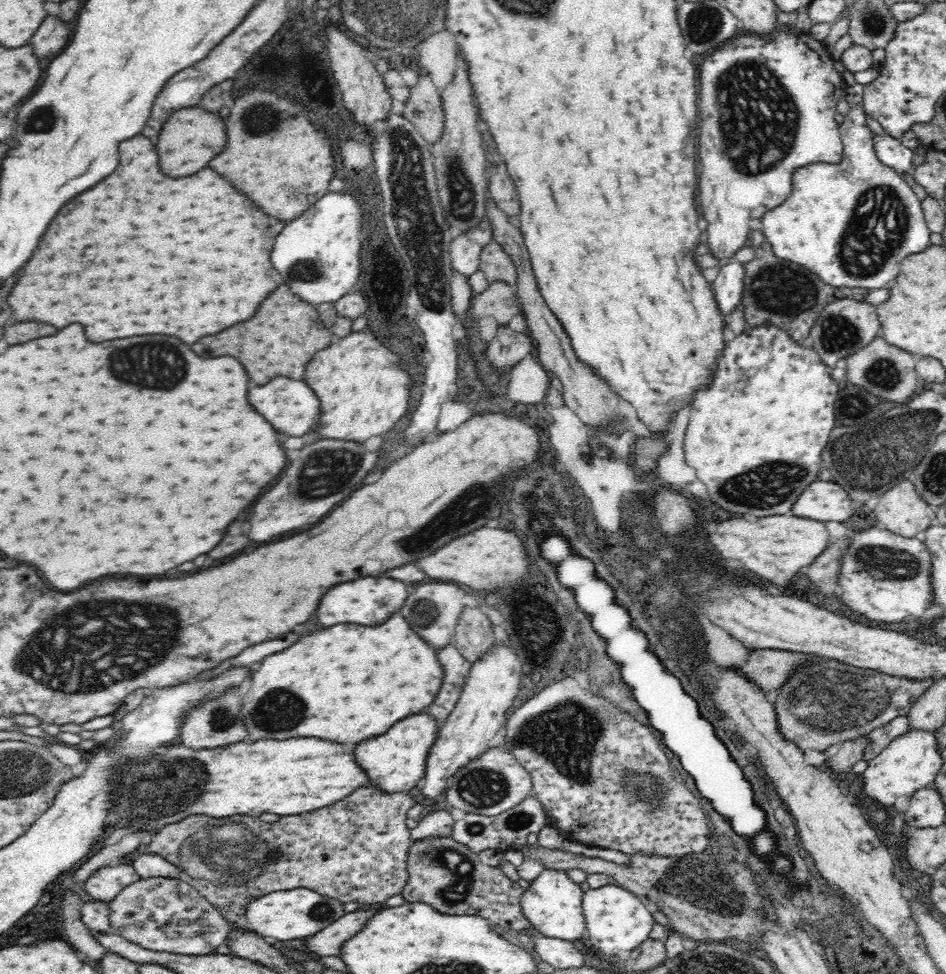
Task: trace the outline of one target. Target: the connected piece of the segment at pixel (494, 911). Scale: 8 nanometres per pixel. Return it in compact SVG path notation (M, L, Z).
M451 836L432 837L411 842L408 851L407 869L409 874L408 882L401 892L405 902L425 902L444 914L481 916L501 932L508 930L522 932L531 926L528 919L524 917L522 909L520 909L520 900L524 892L520 885L508 878L498 866L486 866L483 864L478 859L478 853L455 841Z

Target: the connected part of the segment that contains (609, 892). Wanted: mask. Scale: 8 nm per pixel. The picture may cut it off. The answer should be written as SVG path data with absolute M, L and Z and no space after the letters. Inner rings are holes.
M606 884L596 889L588 889L583 892L582 906L589 946L610 957L616 957L622 952L631 953L639 948L649 940L649 934L656 924L650 907L632 891L620 885Z

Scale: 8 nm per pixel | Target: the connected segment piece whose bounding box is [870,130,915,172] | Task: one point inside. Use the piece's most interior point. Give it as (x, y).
(890, 150)

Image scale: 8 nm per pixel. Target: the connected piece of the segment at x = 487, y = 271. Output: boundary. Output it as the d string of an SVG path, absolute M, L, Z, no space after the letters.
M494 240L482 249L479 270L484 273L488 286L496 281L514 285L517 280L516 267L511 257Z

